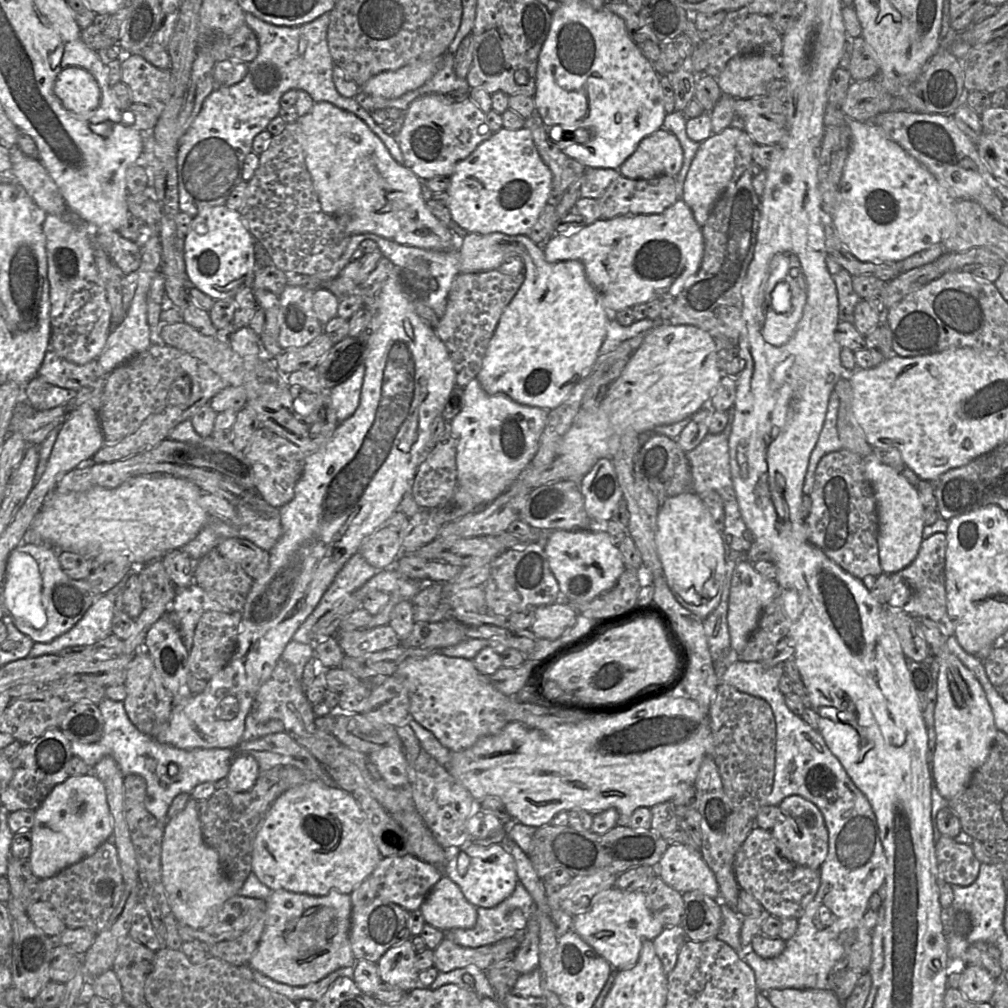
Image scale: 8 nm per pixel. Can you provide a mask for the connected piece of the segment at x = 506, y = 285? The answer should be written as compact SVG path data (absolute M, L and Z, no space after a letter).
M499 270L459 273L454 279L446 310L435 332L453 361L456 385L466 386L481 369L489 341L506 306L523 284L523 272L508 275Z

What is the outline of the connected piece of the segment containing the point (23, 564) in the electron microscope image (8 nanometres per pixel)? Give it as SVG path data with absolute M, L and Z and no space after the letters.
M21 542L7 560L2 590L6 612L34 643L49 643L69 631L100 597L85 580L72 579L63 571L58 552L47 544Z

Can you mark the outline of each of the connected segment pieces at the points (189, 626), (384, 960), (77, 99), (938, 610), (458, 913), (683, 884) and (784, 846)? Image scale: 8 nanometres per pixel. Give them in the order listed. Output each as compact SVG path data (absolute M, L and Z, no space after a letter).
M195 583L187 588L177 588L171 610L179 617L180 634L188 651L193 645L196 625L206 611L234 612L211 598Z
M411 939L388 949L376 963L382 983L396 986L409 992L418 986L418 971L415 968L415 955Z
M80 67L63 69L55 81L54 92L63 106L76 114L93 111L99 104L100 89L97 82Z
M937 532L923 539L914 561L904 569L890 575L893 591L886 604L901 609L911 617L926 617L936 623L941 633L954 635L954 624L947 612L945 587L946 534Z
M445 875L433 886L419 910L427 924L444 932L455 928L470 929L477 921L477 907Z
M685 844L669 845L657 864L657 875L680 893L698 891L719 900L716 877L701 852Z
M798 795L788 796L778 807L779 817L770 832L781 856L795 864L820 869L828 854L829 836L819 808Z

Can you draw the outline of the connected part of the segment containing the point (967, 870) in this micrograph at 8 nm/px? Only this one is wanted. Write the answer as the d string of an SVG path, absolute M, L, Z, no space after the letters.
M941 835L935 843L937 878L950 885L968 886L978 874L981 862L969 844Z

